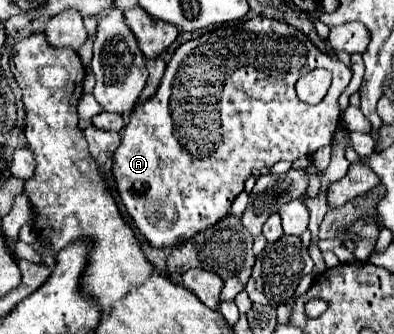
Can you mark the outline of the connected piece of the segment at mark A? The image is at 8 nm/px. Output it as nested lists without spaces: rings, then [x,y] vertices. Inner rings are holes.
[[[253,16],[251,20],[239,24],[239,26],[223,26],[217,30],[211,30],[199,38],[193,38],[185,44],[181,44],[171,62],[165,68],[165,76],[159,84],[159,90],[153,98],[149,98],[143,106],[135,106],[129,124],[125,126],[125,130],[121,132],[121,144],[113,154],[113,178],[115,178],[115,186],[117,186],[117,194],[125,206],[125,210],[129,212],[133,224],[137,226],[137,230],[145,236],[145,240],[153,246],[153,248],[171,248],[171,246],[179,246],[185,240],[193,238],[195,234],[207,230],[209,226],[217,224],[221,218],[225,218],[231,210],[233,200],[239,196],[239,192],[243,192],[245,180],[253,174],[253,170],[257,168],[271,168],[275,162],[281,160],[289,160],[295,162],[297,158],[305,156],[305,154],[315,154],[315,150],[329,146],[333,140],[333,132],[339,126],[339,96],[341,92],[347,88],[351,80],[351,70],[335,56],[335,54],[327,54],[321,52],[317,46],[313,46],[311,40],[305,38],[303,32],[299,32],[297,28],[279,22],[275,18],[265,18],[265,16]],[[313,68],[327,68],[333,74],[333,82],[331,88],[327,92],[327,96],[323,98],[323,102],[319,102],[319,106],[309,106],[305,102],[301,102],[297,98],[295,92],[295,82],[307,74]]]

